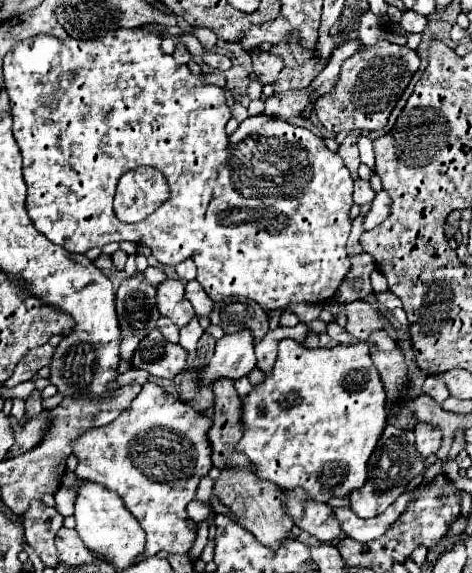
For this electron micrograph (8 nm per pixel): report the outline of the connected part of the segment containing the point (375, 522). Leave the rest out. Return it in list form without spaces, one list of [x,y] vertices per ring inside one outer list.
[[[405,491],[385,513],[373,517],[373,519],[361,519],[357,517],[351,509],[335,509],[337,519],[341,521],[341,529],[355,541],[367,543],[373,539],[379,539],[395,521],[397,517],[405,511],[407,503],[411,501],[415,491]]]

